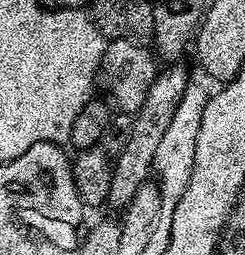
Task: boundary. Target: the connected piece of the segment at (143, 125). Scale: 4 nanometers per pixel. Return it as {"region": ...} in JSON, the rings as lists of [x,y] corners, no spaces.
{"region":[[[168,66],[165,70],[157,71],[156,81],[150,86],[150,94],[146,94],[146,102],[142,102],[140,109],[132,116],[130,139],[126,142],[122,154],[114,157],[112,165],[112,181],[108,204],[123,210],[138,194],[138,186],[149,183],[153,175],[154,154],[158,154],[158,145],[166,134],[166,126],[170,126],[170,118],[174,118],[174,110],[178,110],[178,102],[190,83],[188,72],[180,66]]]}

